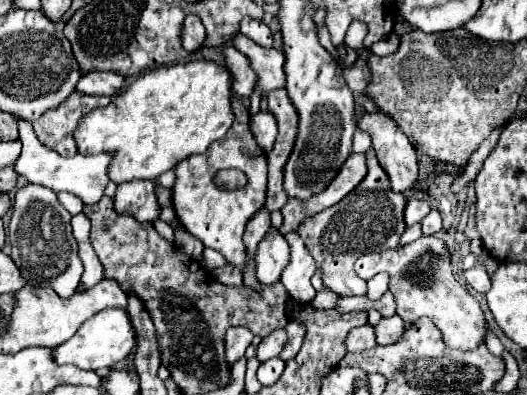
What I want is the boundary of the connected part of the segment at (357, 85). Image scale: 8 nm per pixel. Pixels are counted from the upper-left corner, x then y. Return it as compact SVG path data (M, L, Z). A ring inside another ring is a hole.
M358 59L352 69L344 69L344 79L352 89L358 105L362 105L366 111L380 111L380 107L376 107L372 99L364 95L364 91L368 89L368 79L372 79L372 71L368 71L368 63L364 59Z

